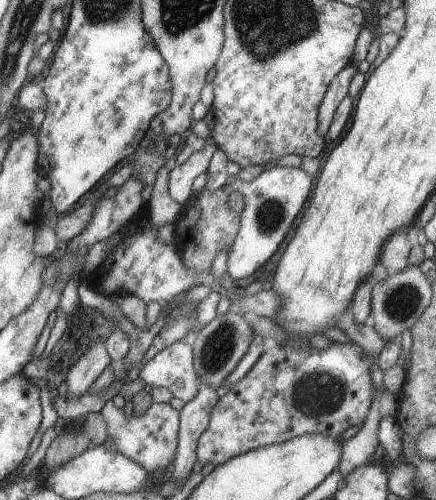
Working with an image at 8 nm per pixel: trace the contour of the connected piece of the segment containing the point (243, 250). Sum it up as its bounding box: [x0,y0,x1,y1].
[226,166,315,281]

